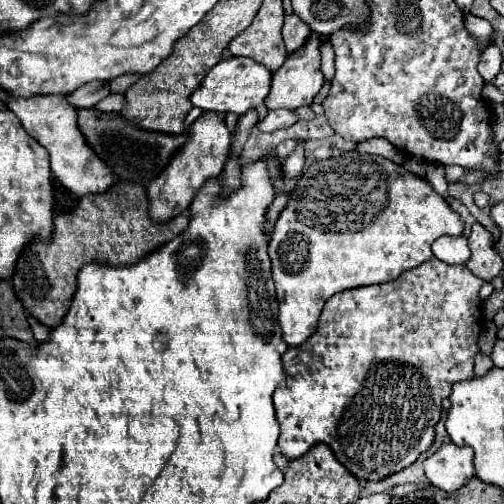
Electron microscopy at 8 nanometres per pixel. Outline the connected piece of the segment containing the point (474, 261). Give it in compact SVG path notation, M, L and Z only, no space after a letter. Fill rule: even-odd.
M475 223L471 227L471 235L469 235L469 249L471 249L471 259L467 263L467 267L481 277L483 281L491 281L493 277L497 277L503 269L503 259L501 255L491 247L491 233L481 225Z

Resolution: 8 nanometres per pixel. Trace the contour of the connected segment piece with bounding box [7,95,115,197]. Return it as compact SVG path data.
M9 95L7 107L19 117L25 131L49 151L53 175L73 195L83 197L89 193L103 193L115 185L115 173L87 145L87 141L77 125L77 111L73 105L67 103L65 97L61 97L61 95L47 95L47 97L37 95L31 99L15 99Z

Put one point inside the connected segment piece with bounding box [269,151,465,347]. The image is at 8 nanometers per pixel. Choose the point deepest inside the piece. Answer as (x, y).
(356, 220)

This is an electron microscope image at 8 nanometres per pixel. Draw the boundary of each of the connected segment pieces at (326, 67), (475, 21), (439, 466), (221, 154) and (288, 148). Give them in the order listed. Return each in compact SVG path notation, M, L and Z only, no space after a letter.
M329 41L323 43L321 47L321 71L325 75L325 81L331 81L335 75L335 65L333 65L333 47Z
M465 15L465 27L469 29L471 35L475 35L475 37L481 41L481 45L483 45L483 43L487 41L487 37L493 33L491 23L489 23L487 19L479 19L479 17L475 17L475 15Z
M445 443L425 459L425 475L431 485L445 493L459 491L459 487L475 475L471 447L455 447L455 443Z
M205 111L193 125L191 125L191 139L187 145L175 155L175 159L167 165L167 171L153 179L147 187L147 197L149 197L149 217L155 223L167 223L173 217L177 217L181 211L189 209L193 203L197 191L205 185L205 181L219 177L223 171L223 165L227 161L231 145L231 133L225 127L223 115L221 113L211 113Z
M287 139L287 141L279 143L279 147L275 149L275 153L277 153L277 155L275 155L275 159L277 159L277 161L283 165L285 157L287 157L287 155L289 155L289 153L295 149L295 145L297 145L297 143L299 143L297 139Z

